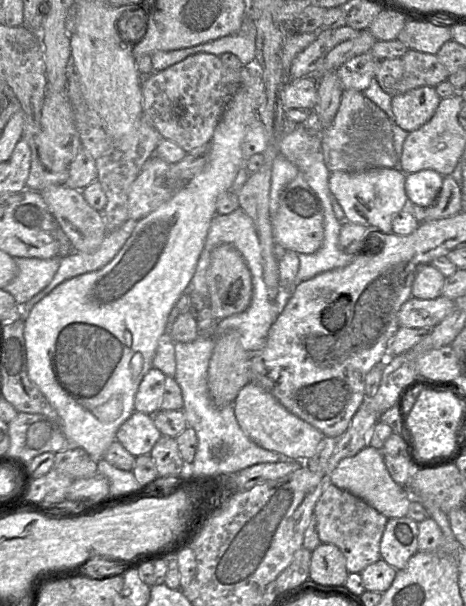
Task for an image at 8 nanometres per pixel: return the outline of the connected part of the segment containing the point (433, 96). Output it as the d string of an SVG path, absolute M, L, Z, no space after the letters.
M419 87L392 96L393 122L407 132L419 129L434 115L441 98L434 87Z

